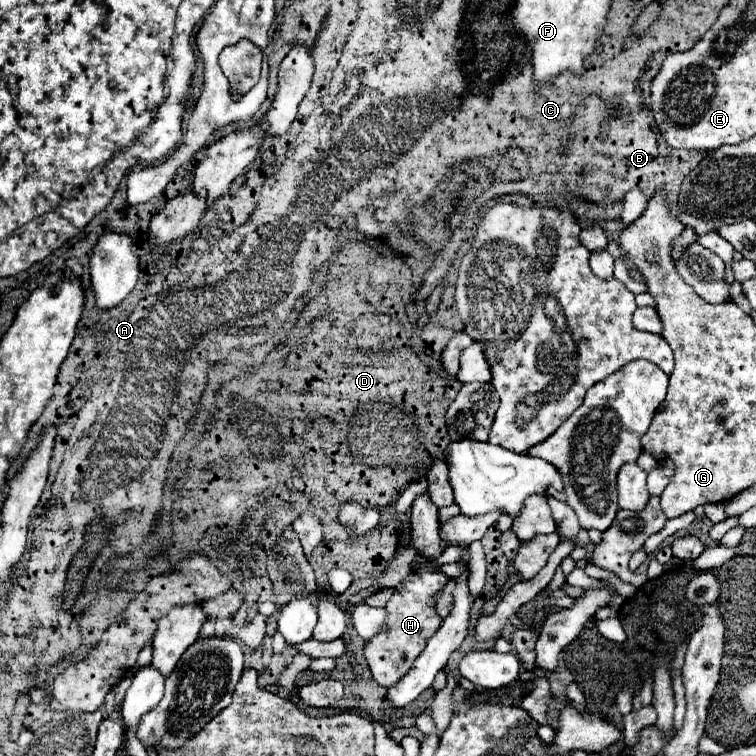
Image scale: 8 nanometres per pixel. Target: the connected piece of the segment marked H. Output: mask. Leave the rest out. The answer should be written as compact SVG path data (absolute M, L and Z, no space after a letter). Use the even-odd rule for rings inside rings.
M424 566L418 572L410 574L404 580L404 584L400 588L396 588L394 596L388 600L386 624L390 630L386 634L378 634L372 640L368 640L366 648L364 648L366 662L372 670L374 680L380 686L394 688L400 682L400 678L404 678L404 674L408 674L408 670L412 668L412 662L420 656L420 652L426 648L426 642L440 628L442 622L440 622L436 610L432 606L428 606L428 598L434 596L446 582L448 582L446 576L440 576Z

